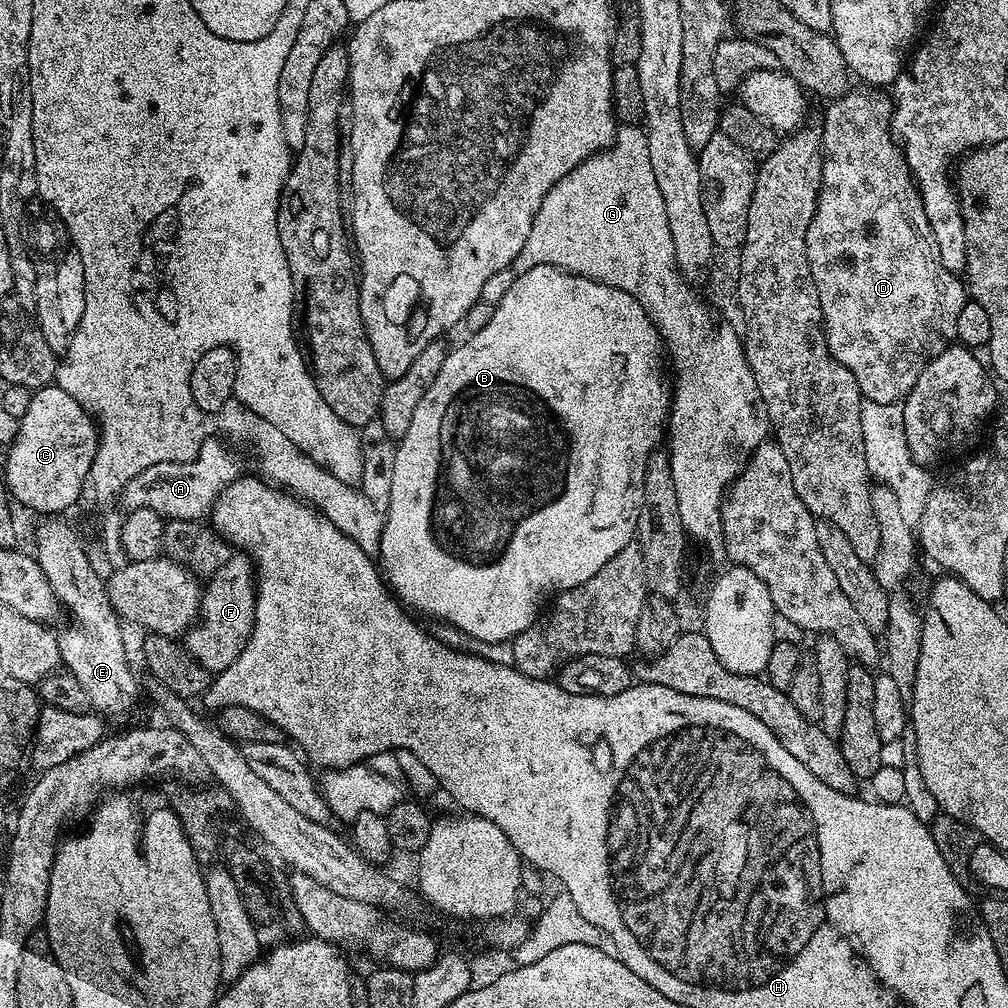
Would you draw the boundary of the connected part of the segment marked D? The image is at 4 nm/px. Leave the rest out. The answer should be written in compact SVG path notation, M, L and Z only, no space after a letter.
M852 86L842 96L831 101L828 113L824 116L822 131L824 134L824 165L822 166L822 182L820 183L820 197L814 210L814 218L806 230L806 258L814 278L814 286L818 290L818 302L824 319L824 337L828 340L828 349L850 374L854 374L854 382L858 382L860 394L863 399L874 402L894 404L903 401L909 390L918 382L918 374L938 354L949 347L956 340L956 327L958 326L958 313L962 310L966 299L966 284L960 280L943 264L942 253L937 241L930 235L925 227L928 219L920 192L916 189L916 182L912 179L912 172L904 157L904 149L894 139L891 130L892 109L894 101L887 91L880 86Z

